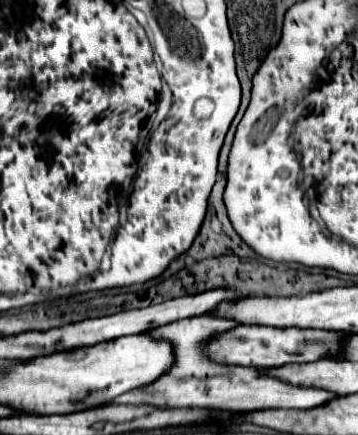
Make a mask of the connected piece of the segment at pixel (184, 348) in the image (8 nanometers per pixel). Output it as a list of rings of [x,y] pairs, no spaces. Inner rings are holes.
[[[194,316],[190,320],[176,320],[174,324],[166,324],[162,328],[152,328],[150,336],[166,336],[174,340],[174,368],[154,380],[154,384],[144,386],[142,390],[150,396],[148,404],[156,408],[218,408],[230,412],[244,412],[244,410],[260,410],[260,408],[296,408],[296,410],[310,410],[316,408],[332,398],[334,394],[318,388],[300,388],[286,384],[282,380],[260,376],[256,368],[240,368],[240,366],[224,366],[212,362],[204,352],[202,346],[210,338],[210,334],[224,332],[228,328],[238,326],[232,320],[210,318],[210,316]]]

